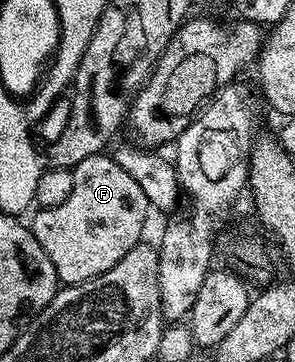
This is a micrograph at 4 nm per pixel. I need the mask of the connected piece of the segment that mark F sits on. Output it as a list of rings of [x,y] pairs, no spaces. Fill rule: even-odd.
[[[102,154],[83,158],[79,166],[72,168],[75,186],[71,186],[71,195],[67,197],[67,202],[63,206],[54,208],[43,208],[32,213],[33,224],[31,231],[33,237],[43,246],[43,254],[51,258],[51,266],[55,266],[55,274],[62,285],[82,284],[91,278],[99,278],[107,270],[115,266],[125,255],[142,243],[141,231],[145,228],[145,219],[151,213],[151,205],[147,194],[143,194],[143,186],[115,162],[112,155]]]

